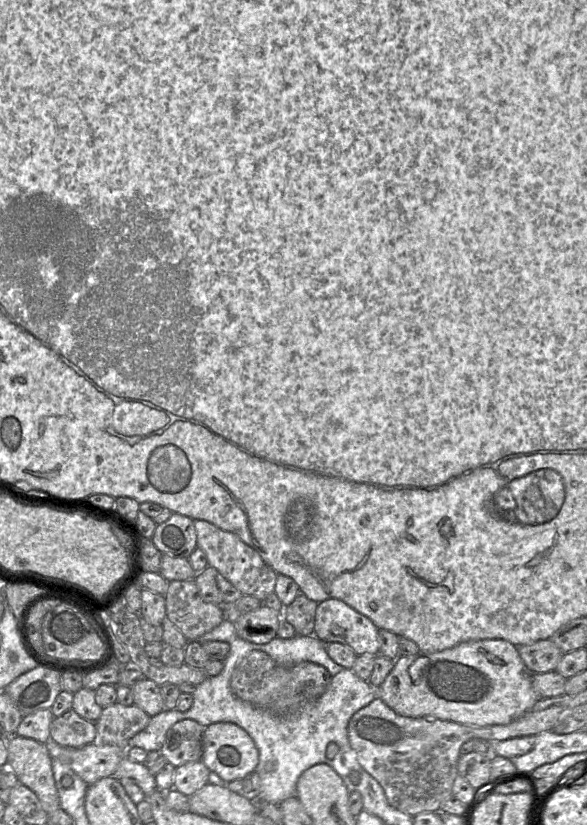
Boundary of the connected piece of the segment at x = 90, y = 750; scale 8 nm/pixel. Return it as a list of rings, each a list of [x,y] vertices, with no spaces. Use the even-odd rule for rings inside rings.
[[[52,740],[45,745],[52,759],[68,765],[88,785],[114,776],[120,761],[126,756],[126,748],[98,741],[78,748],[64,747]]]

